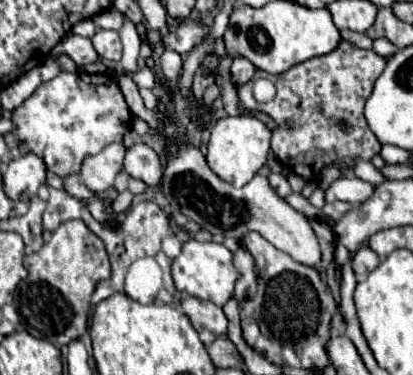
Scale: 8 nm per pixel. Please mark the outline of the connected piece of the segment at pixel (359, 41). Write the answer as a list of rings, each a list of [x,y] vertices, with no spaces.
[[[342,31],[342,39],[358,49],[372,49],[372,39],[366,33],[354,33],[354,31]]]

